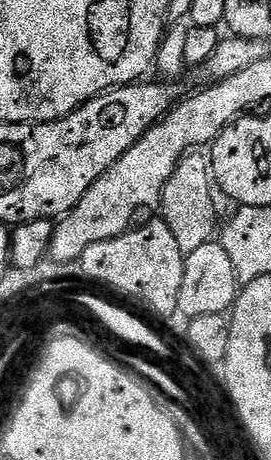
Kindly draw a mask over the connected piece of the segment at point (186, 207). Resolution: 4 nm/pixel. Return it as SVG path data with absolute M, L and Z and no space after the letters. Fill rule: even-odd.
M201 153L185 155L162 191L159 202L160 218L169 226L185 257L194 250L201 249L202 245L212 242L216 236L219 220L217 221L217 209L212 192L214 193L210 164L208 158Z

